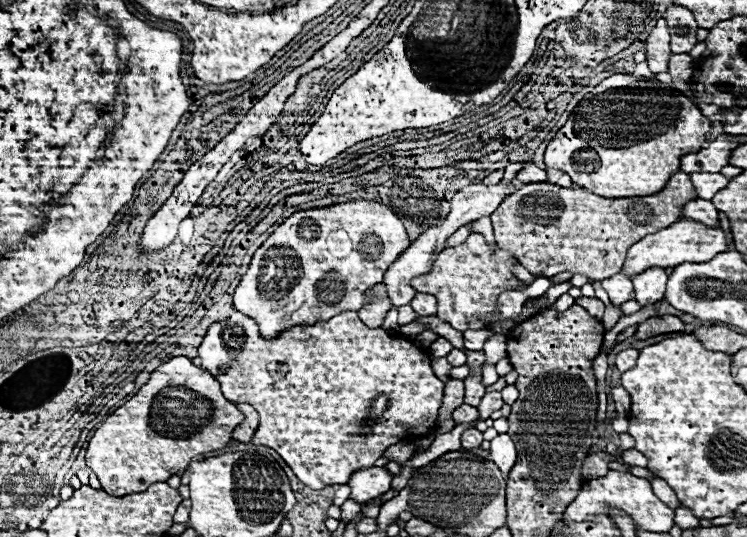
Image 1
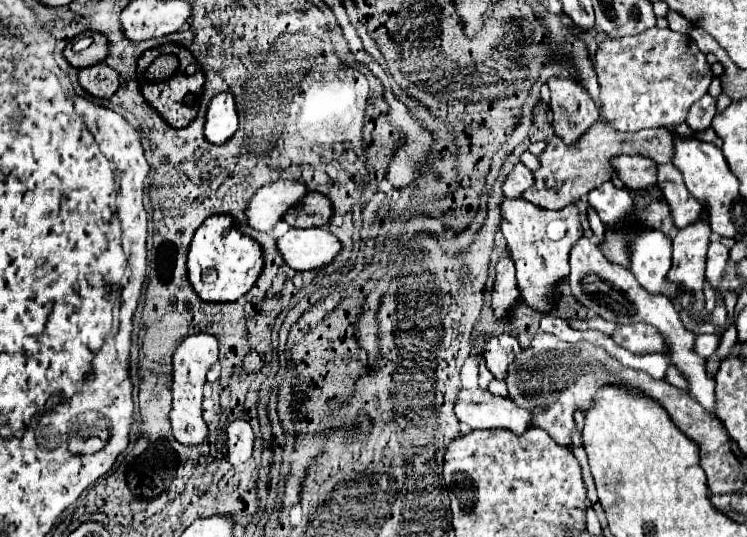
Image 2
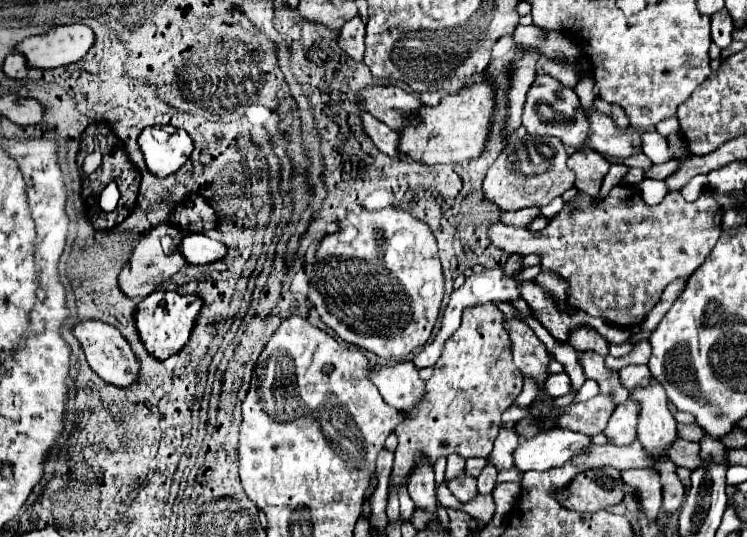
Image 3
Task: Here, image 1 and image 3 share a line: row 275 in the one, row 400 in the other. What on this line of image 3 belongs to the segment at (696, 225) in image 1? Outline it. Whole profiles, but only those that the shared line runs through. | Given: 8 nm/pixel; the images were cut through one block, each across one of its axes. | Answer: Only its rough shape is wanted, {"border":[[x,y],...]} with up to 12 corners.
{"border":[[638,402],[618,404],[604,434],[614,446],[628,446],[638,432]]}

